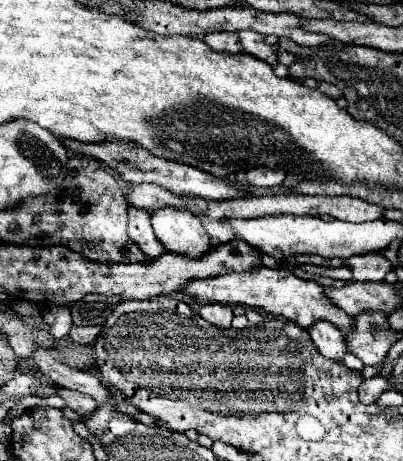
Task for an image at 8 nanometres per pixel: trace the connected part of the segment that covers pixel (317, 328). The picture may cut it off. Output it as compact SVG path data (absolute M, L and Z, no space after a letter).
M319 321L319 323L311 325L307 331L323 357L333 359L333 361L343 361L343 355L347 351L345 337L333 323Z

